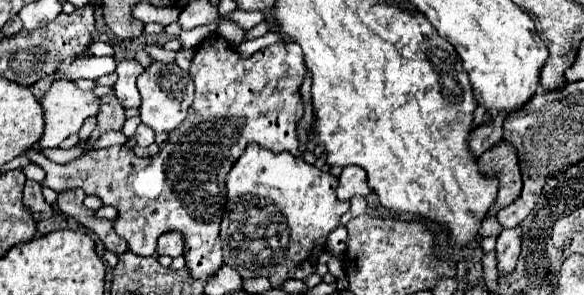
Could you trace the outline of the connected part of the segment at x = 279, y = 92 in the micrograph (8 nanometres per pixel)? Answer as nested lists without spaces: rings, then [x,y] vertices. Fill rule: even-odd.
[[[218,33],[206,37],[198,47],[200,47],[200,49],[198,49],[198,53],[196,53],[196,57],[192,59],[192,65],[190,65],[190,75],[192,75],[194,85],[196,85],[194,103],[192,103],[190,109],[188,109],[186,121],[182,121],[182,125],[178,125],[178,129],[174,129],[174,131],[168,133],[168,139],[160,145],[160,151],[158,151],[154,157],[150,157],[150,159],[140,159],[140,157],[134,155],[134,151],[132,151],[128,145],[114,145],[114,147],[108,147],[108,149],[90,151],[90,153],[82,155],[80,159],[76,159],[76,161],[72,161],[72,163],[66,163],[66,165],[58,165],[58,163],[54,163],[54,161],[52,161],[52,163],[38,163],[38,165],[46,171],[44,185],[48,185],[50,189],[54,189],[54,191],[60,193],[60,191],[66,191],[66,189],[78,189],[78,187],[80,187],[80,189],[86,191],[86,195],[96,195],[96,197],[102,201],[102,205],[112,205],[112,207],[118,211],[118,219],[114,219],[114,231],[116,231],[120,237],[126,239],[128,249],[134,251],[134,255],[150,257],[150,255],[154,255],[154,245],[156,245],[156,241],[158,241],[158,237],[160,237],[162,233],[168,233],[168,231],[178,231],[178,233],[182,233],[182,237],[184,237],[184,259],[186,259],[186,269],[188,269],[188,273],[190,273],[194,279],[208,279],[208,277],[212,277],[212,275],[222,267],[222,263],[224,263],[224,261],[222,261],[222,247],[220,247],[218,231],[220,231],[220,221],[222,221],[224,203],[226,203],[226,175],[228,175],[228,171],[232,169],[234,161],[242,155],[242,151],[246,149],[246,145],[254,141],[254,143],[260,143],[260,145],[262,145],[264,149],[268,149],[268,151],[276,151],[276,153],[288,151],[288,153],[291,153],[295,157],[301,156],[299,139],[296,133],[296,123],[302,119],[302,111],[304,111],[304,109],[302,109],[302,99],[300,99],[300,85],[302,85],[302,81],[304,81],[304,77],[306,77],[306,67],[304,67],[302,49],[300,49],[296,43],[292,43],[292,41],[268,45],[266,49],[254,53],[250,59],[240,59],[238,53],[232,51],[230,43],[228,43],[224,37],[220,37]]]

